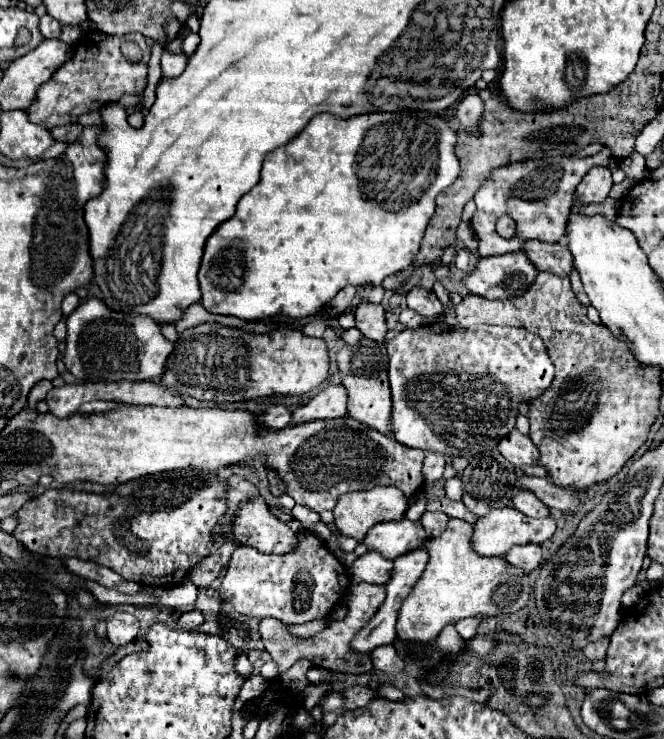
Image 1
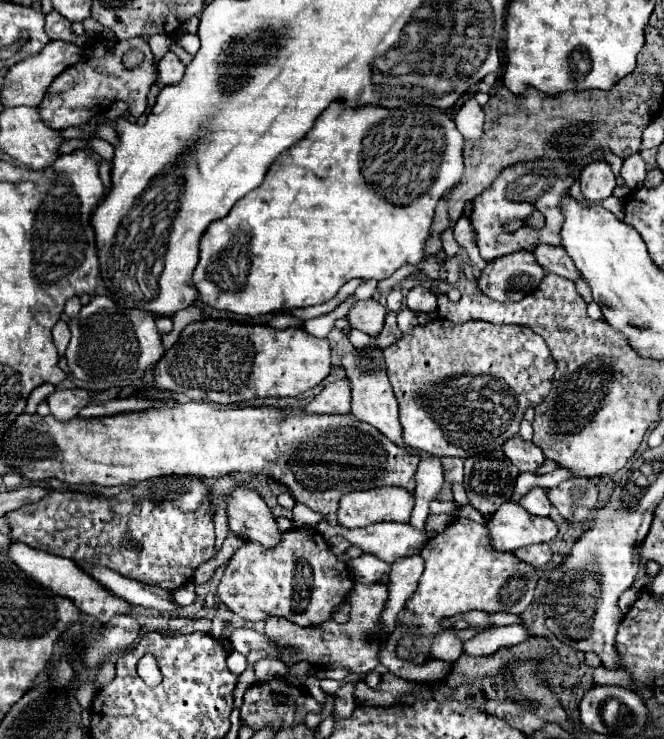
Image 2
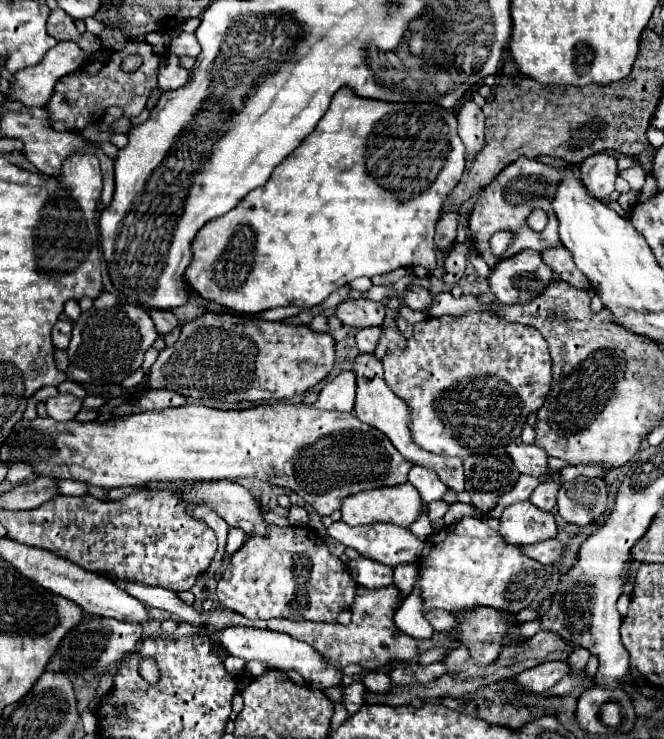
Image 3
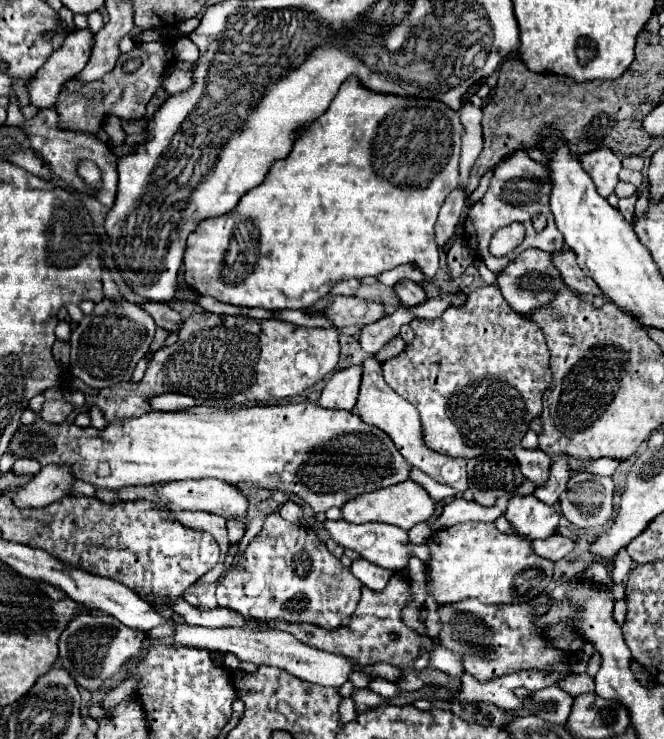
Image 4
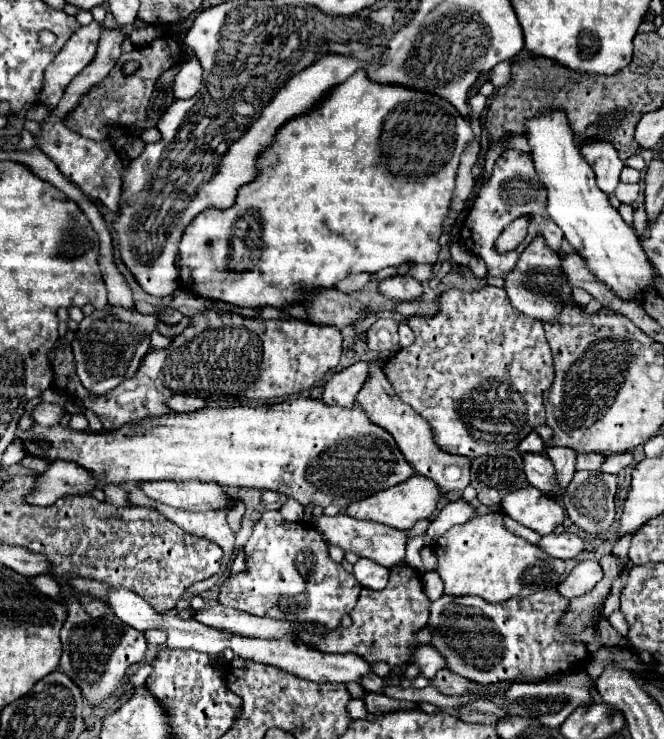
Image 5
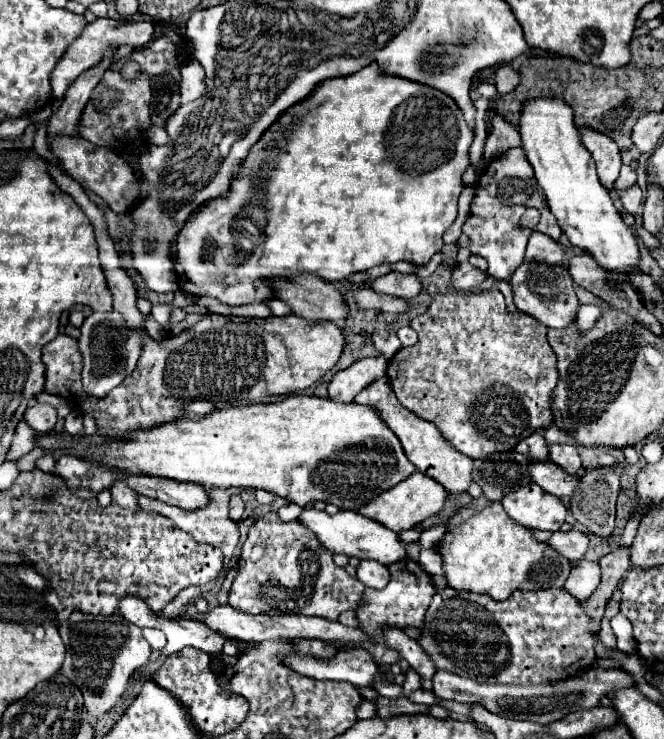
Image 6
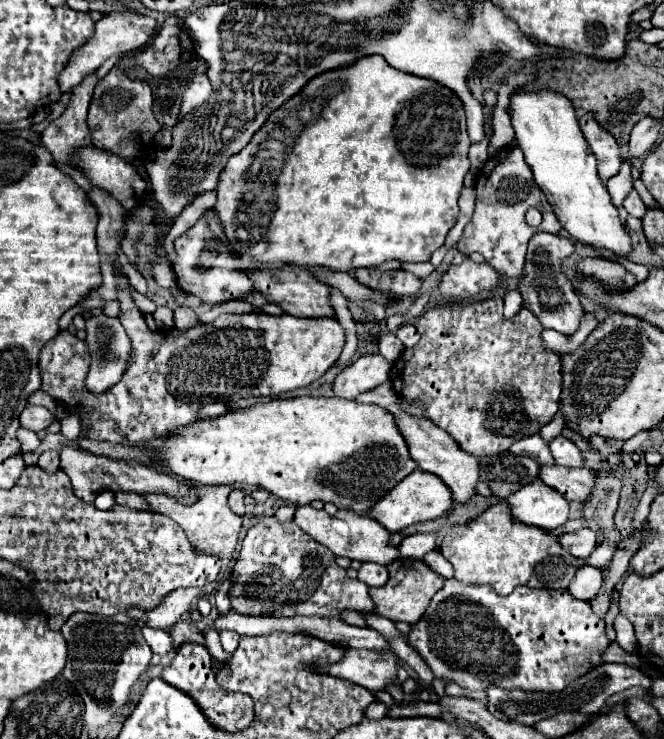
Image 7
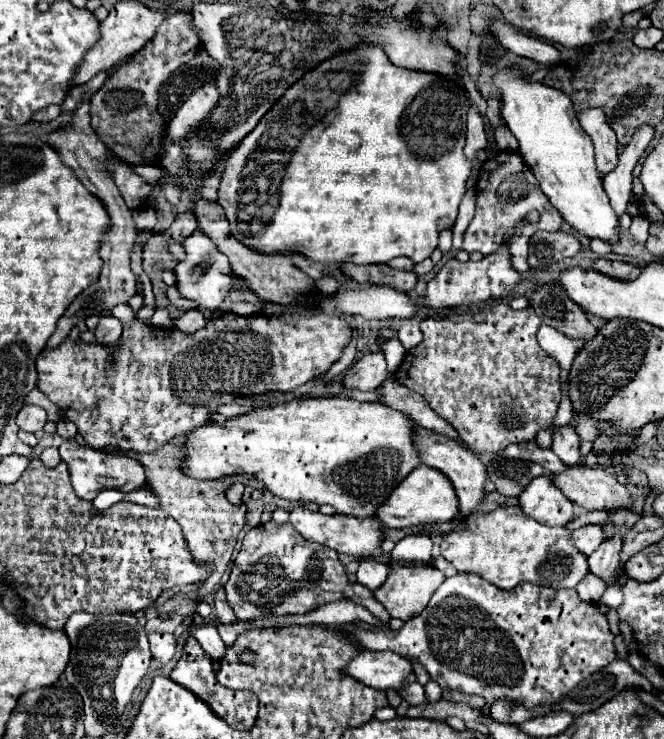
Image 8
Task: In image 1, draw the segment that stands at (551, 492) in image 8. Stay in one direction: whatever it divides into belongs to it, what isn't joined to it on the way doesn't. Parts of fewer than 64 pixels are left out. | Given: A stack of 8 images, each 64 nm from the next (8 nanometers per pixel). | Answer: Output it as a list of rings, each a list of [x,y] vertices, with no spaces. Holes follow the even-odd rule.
[[[504,506],[496,512],[490,512],[488,516],[478,518],[478,522],[474,524],[474,550],[482,556],[504,556],[514,546],[542,544],[550,540],[554,532],[556,532],[556,522],[550,516],[542,520],[532,520],[522,512],[516,512],[516,508]]]

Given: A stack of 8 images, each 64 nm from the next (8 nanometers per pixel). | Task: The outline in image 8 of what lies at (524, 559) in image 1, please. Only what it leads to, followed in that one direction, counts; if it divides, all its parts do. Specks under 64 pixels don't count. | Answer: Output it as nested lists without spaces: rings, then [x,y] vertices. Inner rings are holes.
[[[588,524],[588,526],[582,526],[582,528],[574,530],[572,538],[574,538],[576,548],[580,552],[584,552],[586,556],[590,556],[592,552],[596,552],[600,548],[600,544],[608,538],[608,534],[606,534],[604,526],[600,526],[600,524]]]

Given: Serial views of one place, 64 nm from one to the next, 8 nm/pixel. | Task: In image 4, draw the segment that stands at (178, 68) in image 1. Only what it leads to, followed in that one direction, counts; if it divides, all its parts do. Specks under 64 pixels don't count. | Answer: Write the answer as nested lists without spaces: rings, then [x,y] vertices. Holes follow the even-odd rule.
[[[174,70],[166,80],[164,80],[164,88],[168,94],[180,94],[186,92],[188,88],[192,88],[194,78],[192,78],[192,70]]]

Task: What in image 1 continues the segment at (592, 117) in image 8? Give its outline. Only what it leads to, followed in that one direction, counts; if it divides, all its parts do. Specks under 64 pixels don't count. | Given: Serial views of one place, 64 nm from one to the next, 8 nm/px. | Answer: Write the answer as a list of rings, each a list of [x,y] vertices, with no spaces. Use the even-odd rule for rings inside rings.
[[[596,166],[586,172],[584,180],[576,186],[576,194],[584,204],[604,202],[612,190],[612,172],[606,166]]]

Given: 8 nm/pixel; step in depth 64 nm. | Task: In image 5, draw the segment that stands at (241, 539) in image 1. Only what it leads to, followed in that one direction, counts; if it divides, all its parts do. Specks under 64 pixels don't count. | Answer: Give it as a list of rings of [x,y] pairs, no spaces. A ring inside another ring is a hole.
[[[188,480],[188,482],[144,482],[138,484],[150,498],[180,508],[180,510],[216,510],[230,506],[228,494],[224,488],[218,484],[208,484],[208,482],[198,482],[198,480]]]

